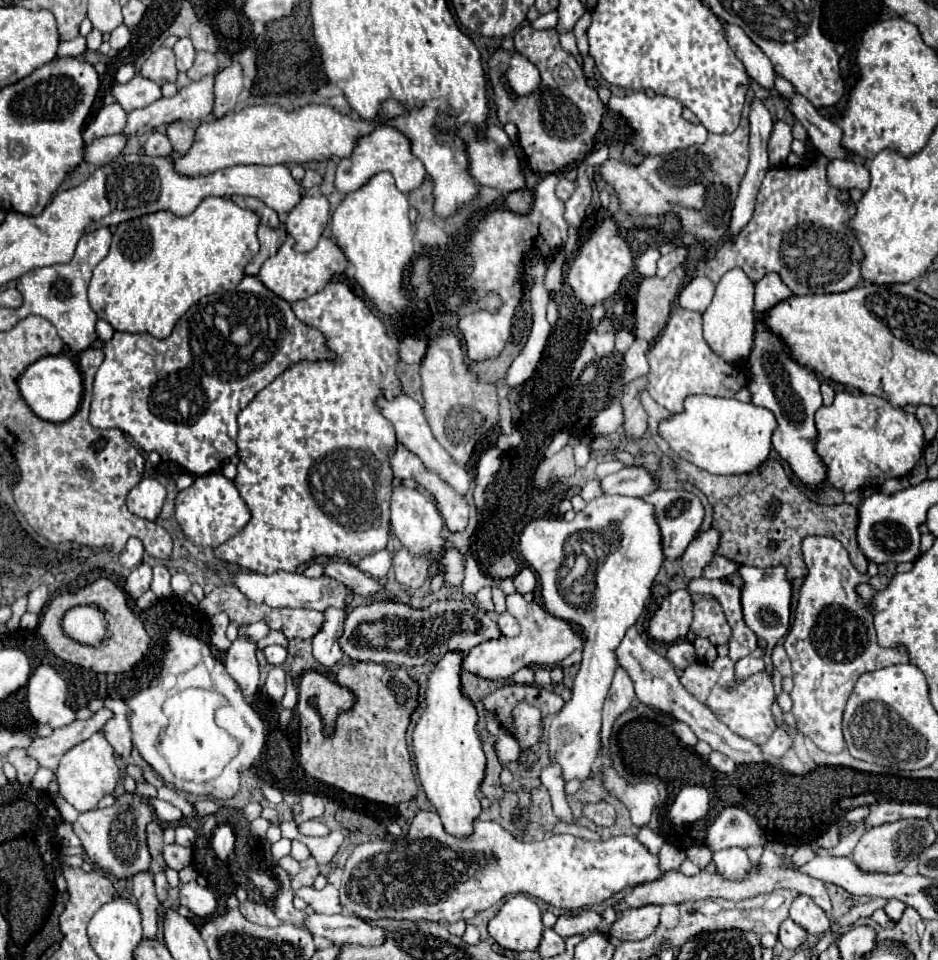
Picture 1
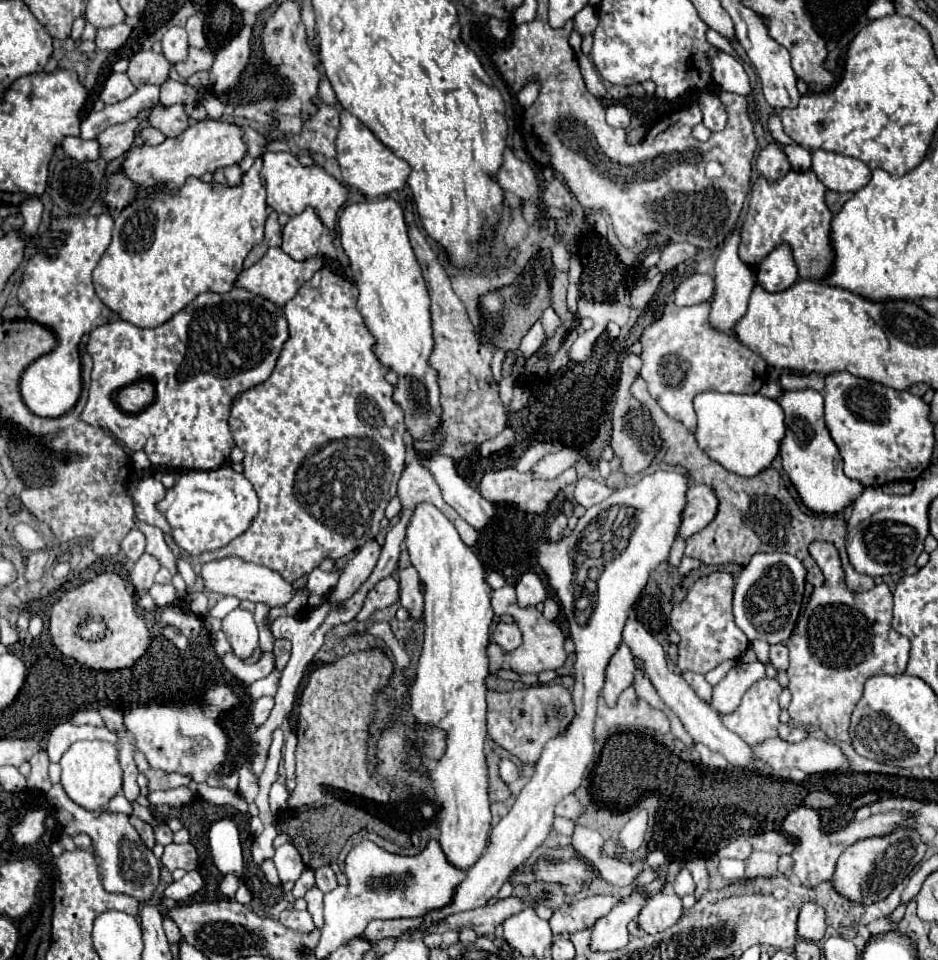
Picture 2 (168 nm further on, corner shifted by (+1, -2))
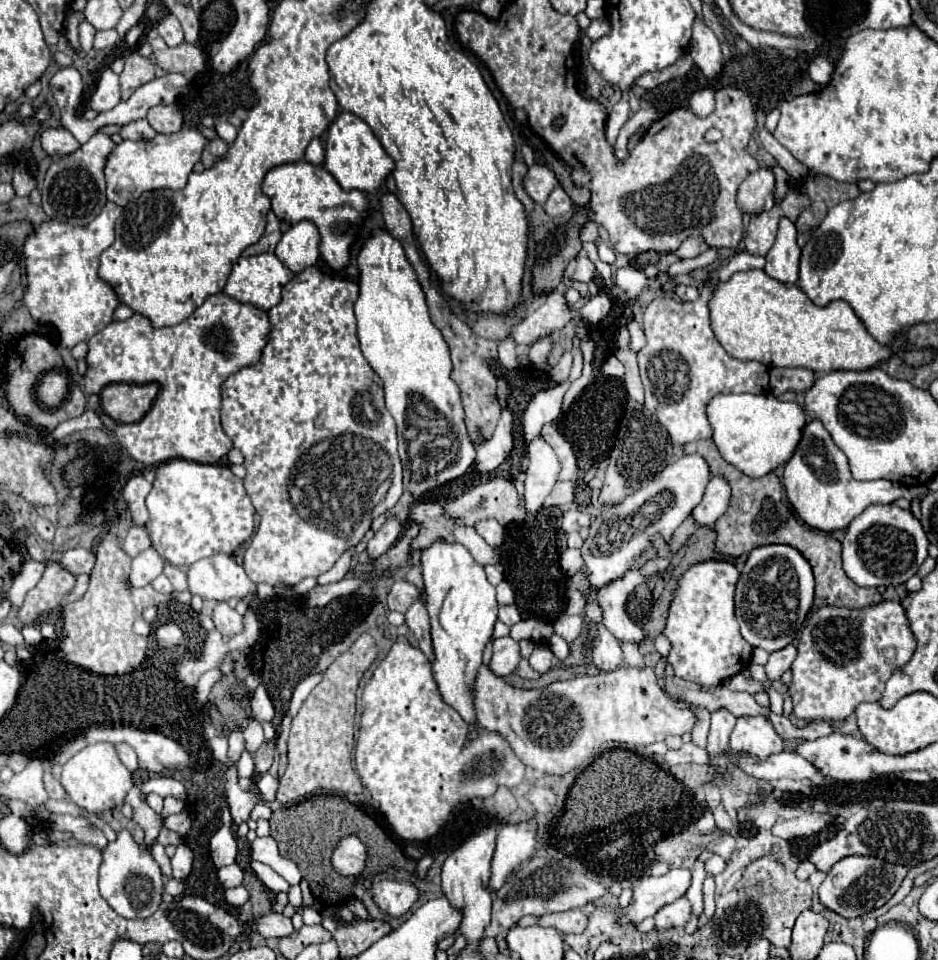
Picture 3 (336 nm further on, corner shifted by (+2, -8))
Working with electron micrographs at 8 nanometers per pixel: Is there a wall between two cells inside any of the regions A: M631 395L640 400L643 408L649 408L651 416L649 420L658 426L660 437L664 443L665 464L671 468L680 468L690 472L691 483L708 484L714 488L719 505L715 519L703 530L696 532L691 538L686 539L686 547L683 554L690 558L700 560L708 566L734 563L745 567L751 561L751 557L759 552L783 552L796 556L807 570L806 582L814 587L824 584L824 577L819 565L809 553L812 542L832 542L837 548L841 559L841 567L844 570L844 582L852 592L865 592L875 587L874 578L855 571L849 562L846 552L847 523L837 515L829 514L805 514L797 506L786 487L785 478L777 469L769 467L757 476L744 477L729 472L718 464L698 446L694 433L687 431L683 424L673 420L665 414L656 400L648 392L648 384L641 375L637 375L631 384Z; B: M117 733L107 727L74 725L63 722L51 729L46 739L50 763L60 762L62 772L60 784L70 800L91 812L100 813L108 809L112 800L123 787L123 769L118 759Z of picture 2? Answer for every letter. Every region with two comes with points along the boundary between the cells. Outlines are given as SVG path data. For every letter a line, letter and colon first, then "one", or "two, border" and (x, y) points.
A: one
B: two, border (115, 745), (100, 739), (77, 740), (60, 757), (60, 761)

